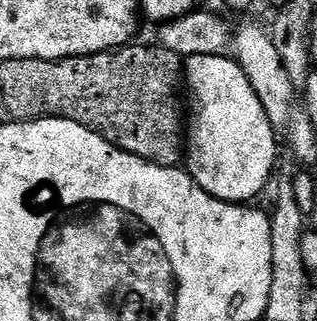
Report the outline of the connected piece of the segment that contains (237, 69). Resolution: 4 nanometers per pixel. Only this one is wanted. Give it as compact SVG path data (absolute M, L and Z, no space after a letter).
M222 54L194 56L184 64L186 90L190 98L190 125L186 130L186 169L192 178L210 196L219 202L248 204L268 186L272 169L276 166L276 138L273 128L258 92L254 90L246 72L235 57Z

